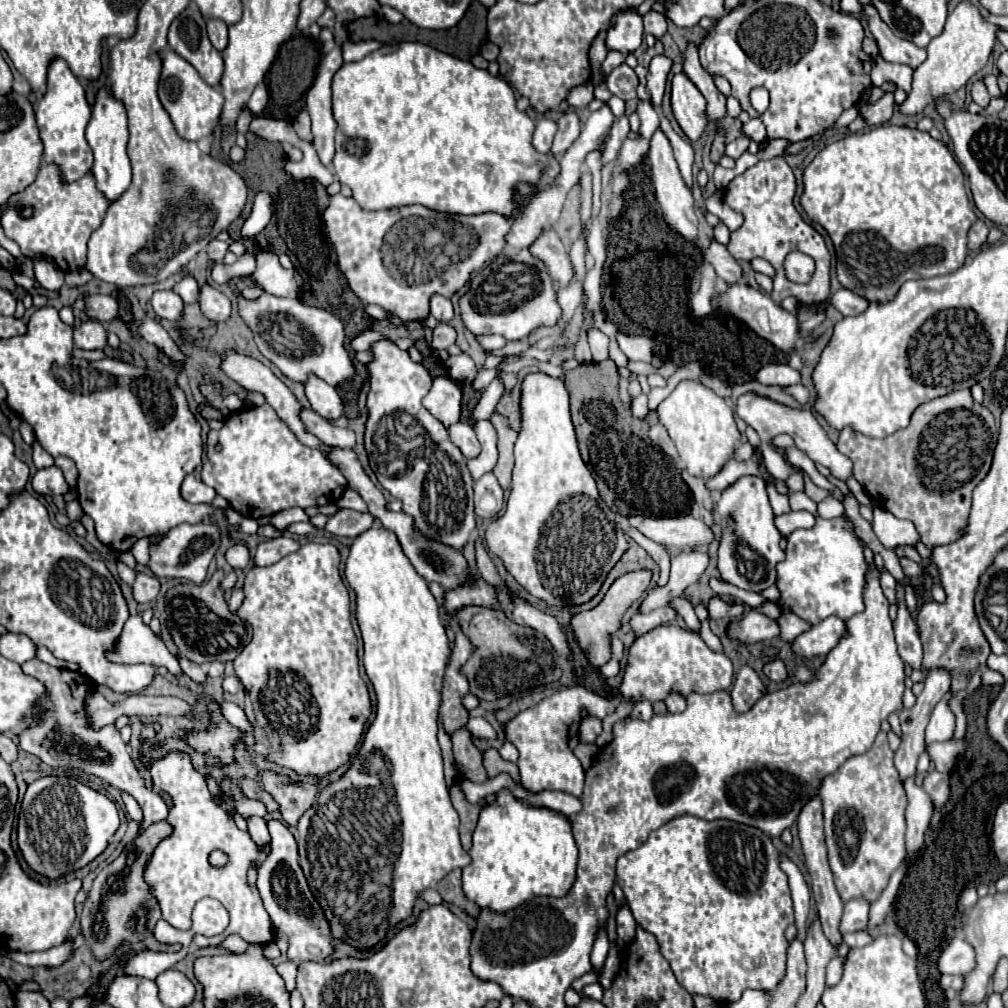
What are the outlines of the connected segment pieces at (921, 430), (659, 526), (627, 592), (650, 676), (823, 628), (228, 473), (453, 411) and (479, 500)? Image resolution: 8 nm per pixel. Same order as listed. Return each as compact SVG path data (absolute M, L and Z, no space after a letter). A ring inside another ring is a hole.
M965 388L917 406L909 426L887 438L871 438L847 426L839 434L837 450L853 460L855 480L867 490L873 504L897 518L911 520L921 542L933 550L963 536L971 510L971 492L991 468L995 442L997 426L993 414L977 404ZM955 446L959 452L965 446L965 458L951 454Z
M631 516L631 526L637 528L647 538L663 544L665 548L691 550L709 546L715 540L715 534L703 520L693 516L679 518L647 518L647 516Z
M639 570L639 572L629 572L629 574L621 576L621 578L617 578L613 582L613 586L609 588L607 596L603 598L603 602L597 608L573 616L571 624L573 624L575 638L577 638L579 646L583 648L585 656L589 658L589 662L593 666L601 668L603 664L607 664L611 660L611 640L609 638L621 628L621 618L631 608L631 604L637 602L643 596L643 592L647 590L647 586L651 582L651 576L653 576L651 570Z
M659 626L643 636L639 636L635 640L635 644L629 650L629 666L623 672L623 684L621 684L621 694L625 698L635 696L635 700L649 700L649 702L657 702L657 700L665 700L667 694L671 690L681 692L683 696L689 696L691 692L697 694L711 694L717 690L727 690L733 684L733 664L731 660L723 654L723 652L715 652L711 650L701 636L691 634L689 630L677 628L677 626Z
M831 616L797 636L793 640L793 650L805 658L813 658L819 654L825 656L839 644L839 638L843 638L843 634L847 634L845 620Z
M267 404L235 410L223 422L221 430L209 432L207 464L203 464L201 480L215 488L231 508L249 518L273 516L293 506L309 508L331 504L337 502L347 488L347 480L339 468L319 450L303 446Z
M435 378L423 406L445 426L459 422L461 416L461 390L451 378Z
M489 472L475 482L475 514L479 518L495 518L503 508L503 490L497 478Z

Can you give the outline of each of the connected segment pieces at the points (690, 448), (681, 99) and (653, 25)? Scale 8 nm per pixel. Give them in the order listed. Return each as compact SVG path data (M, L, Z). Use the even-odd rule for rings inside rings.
M683 380L677 388L657 406L659 420L667 426L671 440L679 450L679 458L685 464L685 470L699 478L715 476L735 454L739 444L739 430L735 426L733 408L721 396L717 396L711 388L701 382Z
M687 74L673 76L673 92L671 92L671 106L673 114L687 134L689 140L699 140L703 130L707 128L707 102L699 88L687 78Z
M659 12L645 14L643 22L645 22L645 32L655 36L655 38L661 38L667 32L667 18L663 14L659 14Z

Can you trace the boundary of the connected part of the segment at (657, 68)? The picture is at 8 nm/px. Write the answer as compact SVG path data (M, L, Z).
M655 56L655 58L651 60L649 74L647 74L647 88L649 88L649 92L651 92L651 102L653 102L655 106L661 106L669 70L671 70L671 60L669 60L667 56Z

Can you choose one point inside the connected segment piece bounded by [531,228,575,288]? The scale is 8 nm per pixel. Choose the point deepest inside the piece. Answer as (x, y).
(547, 247)

